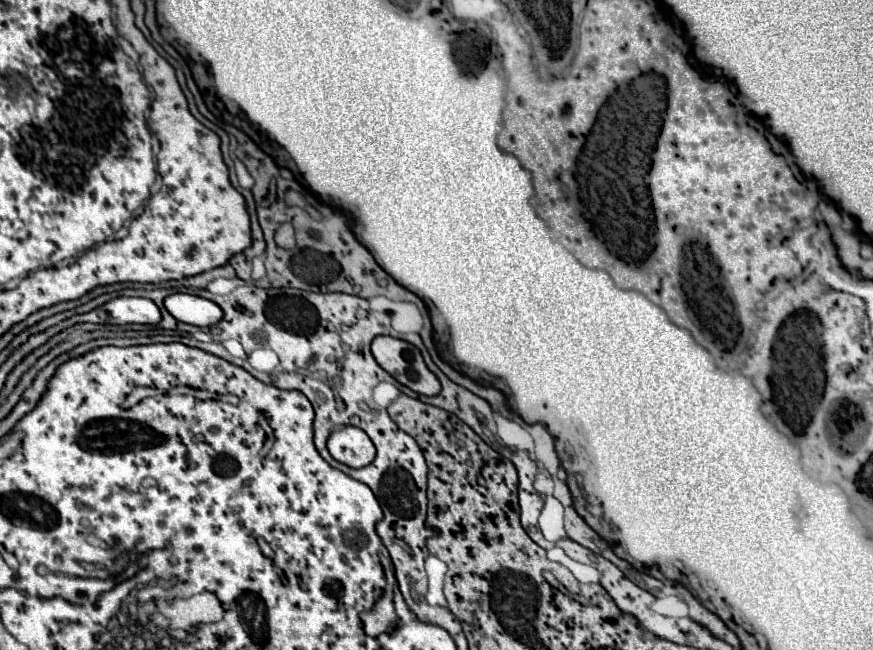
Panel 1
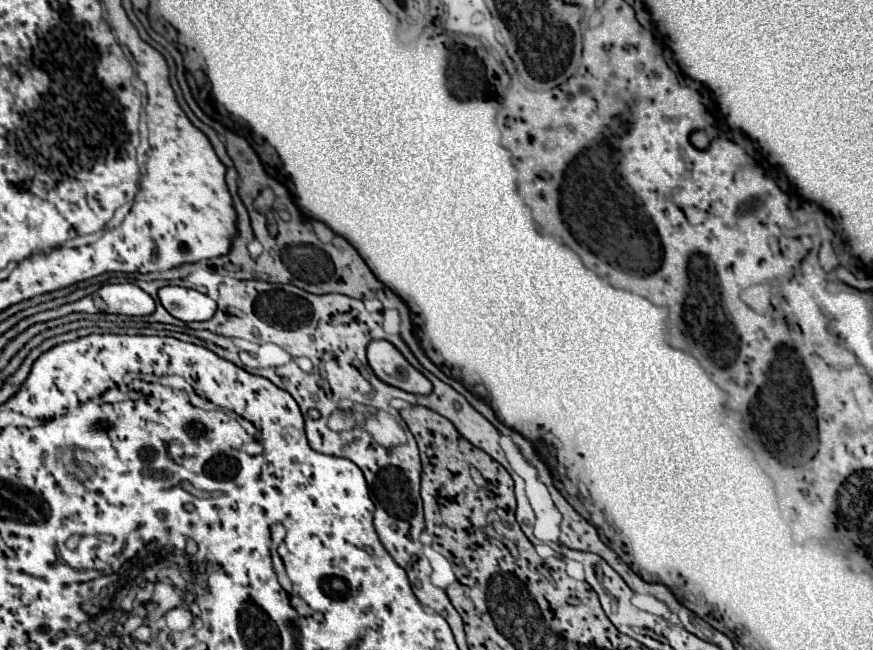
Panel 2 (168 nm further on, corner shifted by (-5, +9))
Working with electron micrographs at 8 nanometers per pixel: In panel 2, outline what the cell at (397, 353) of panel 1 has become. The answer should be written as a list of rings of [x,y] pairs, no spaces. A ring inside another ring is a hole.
[[[373,340],[367,346],[367,362],[373,374],[389,386],[411,394],[429,394],[433,390],[431,382],[419,374],[387,340]]]

